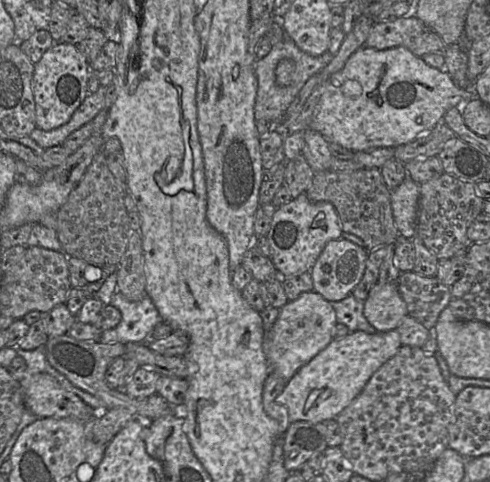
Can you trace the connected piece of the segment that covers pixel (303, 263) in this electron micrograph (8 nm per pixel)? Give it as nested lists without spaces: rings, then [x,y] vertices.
[[[306,193],[276,209],[266,236],[270,245],[270,259],[282,278],[310,272],[316,260],[331,241],[342,238],[343,231],[334,206],[329,202],[312,202]]]

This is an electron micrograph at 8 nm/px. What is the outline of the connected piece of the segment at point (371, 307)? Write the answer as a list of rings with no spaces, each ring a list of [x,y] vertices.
[[[377,282],[364,301],[364,316],[378,332],[396,330],[407,315],[396,282]]]

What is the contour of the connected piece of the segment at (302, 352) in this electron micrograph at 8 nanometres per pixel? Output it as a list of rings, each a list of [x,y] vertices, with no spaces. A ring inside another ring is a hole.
[[[314,291],[303,293],[294,301],[288,301],[279,309],[279,315],[270,331],[264,332],[263,350],[271,371],[288,382],[333,340],[336,324],[336,313],[331,303]]]

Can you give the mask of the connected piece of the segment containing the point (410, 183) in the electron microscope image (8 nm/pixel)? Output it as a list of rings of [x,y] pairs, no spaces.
[[[405,176],[403,182],[390,192],[390,203],[395,226],[400,235],[416,235],[419,184]]]

